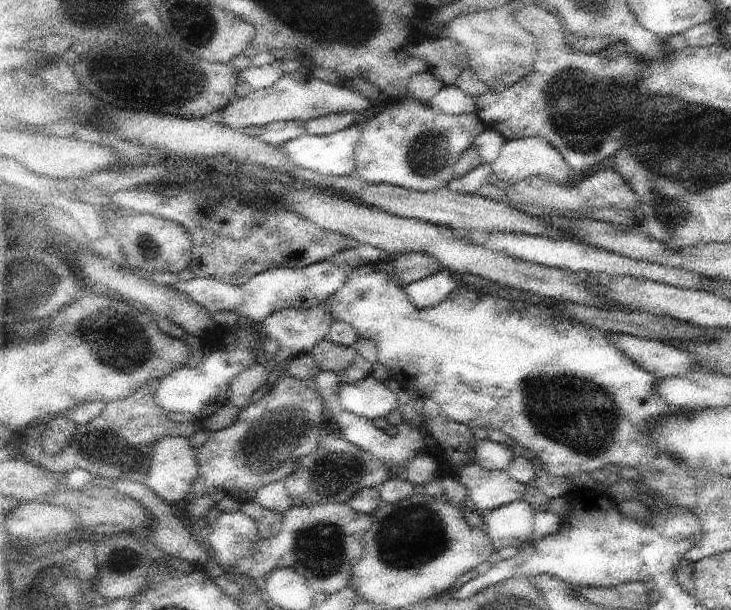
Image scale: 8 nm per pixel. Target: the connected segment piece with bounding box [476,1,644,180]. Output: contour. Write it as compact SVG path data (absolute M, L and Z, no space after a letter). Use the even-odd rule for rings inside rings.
M532 1L524 5L514 18L518 24L528 30L537 40L537 59L530 74L527 74L502 92L486 90L482 96L477 98L478 118L484 122L488 129L499 132L505 140L541 136L550 144L553 144L570 166L572 173L570 178L582 180L595 172L595 167L605 159L611 161L614 154L622 146L622 136L626 128L626 121L629 119L631 103L638 96L633 96L640 84L640 70L644 68L640 58L636 54L624 52L609 57L602 53L586 54L580 50L574 50L568 44L566 26L560 15L556 15L539 5L539 2Z

